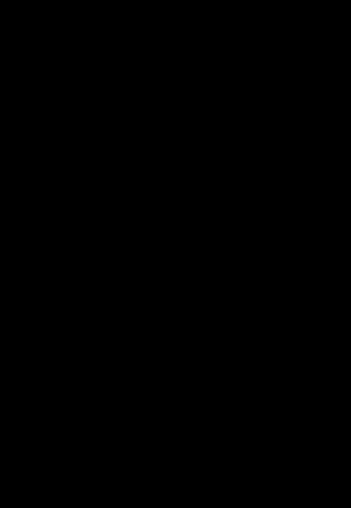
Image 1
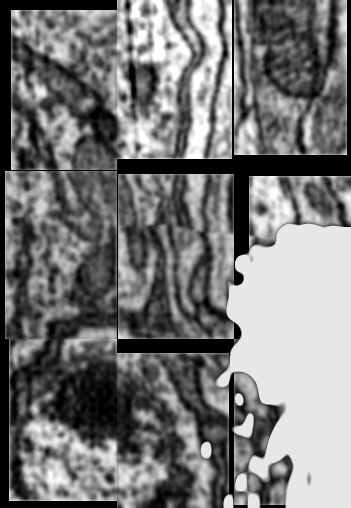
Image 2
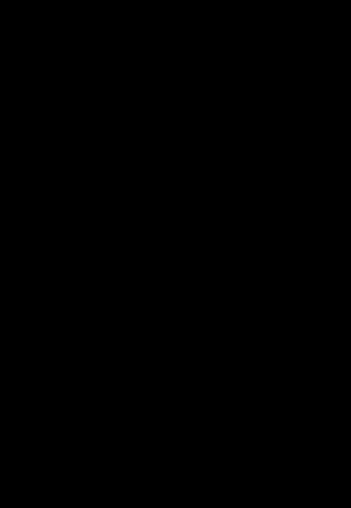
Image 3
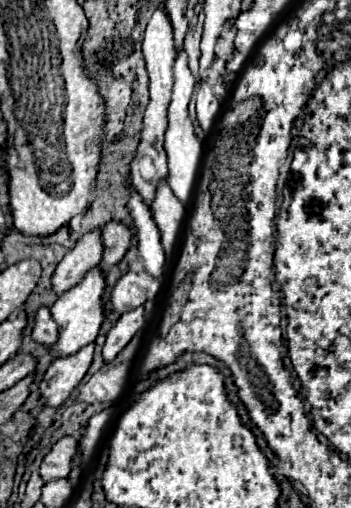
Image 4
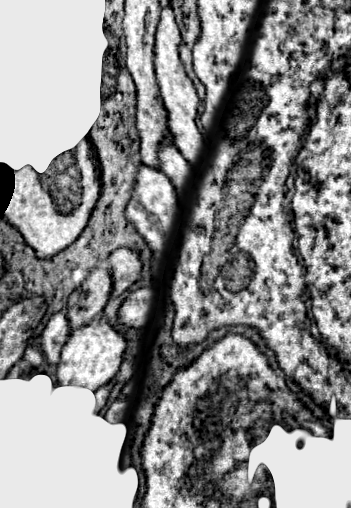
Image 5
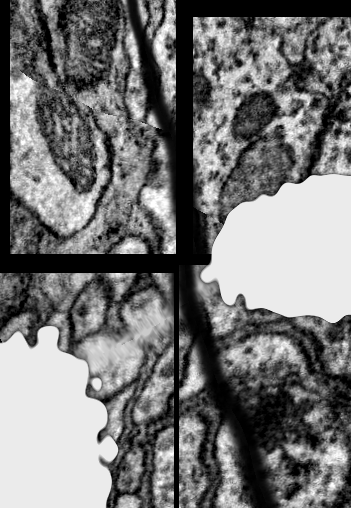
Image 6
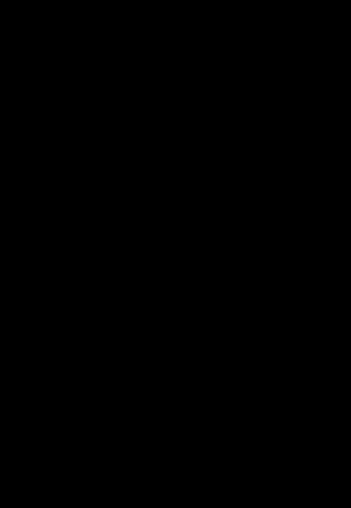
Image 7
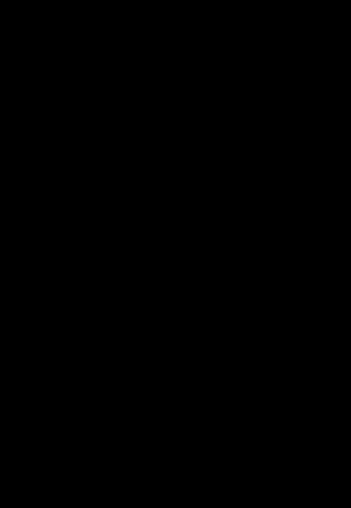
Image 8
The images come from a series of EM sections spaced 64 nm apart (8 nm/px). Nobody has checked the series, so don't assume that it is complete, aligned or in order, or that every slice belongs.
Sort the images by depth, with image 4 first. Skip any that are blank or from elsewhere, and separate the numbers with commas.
4, 5, 6, 2

